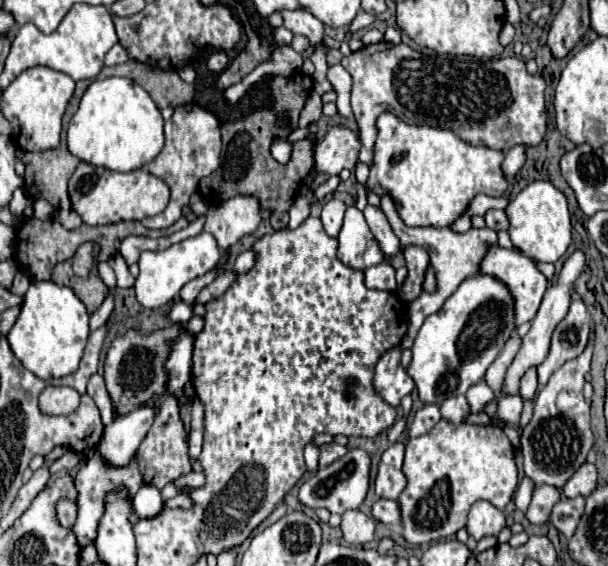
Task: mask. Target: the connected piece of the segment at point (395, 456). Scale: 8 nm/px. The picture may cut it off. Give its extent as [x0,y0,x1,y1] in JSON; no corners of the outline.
[374,444,406,500]

